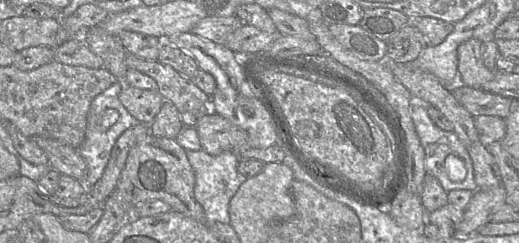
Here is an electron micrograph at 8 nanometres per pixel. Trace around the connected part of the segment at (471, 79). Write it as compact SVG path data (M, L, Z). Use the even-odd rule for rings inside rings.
M469 39L457 49L458 76L462 85L475 89L494 77L496 70L489 70L482 62L483 42Z

